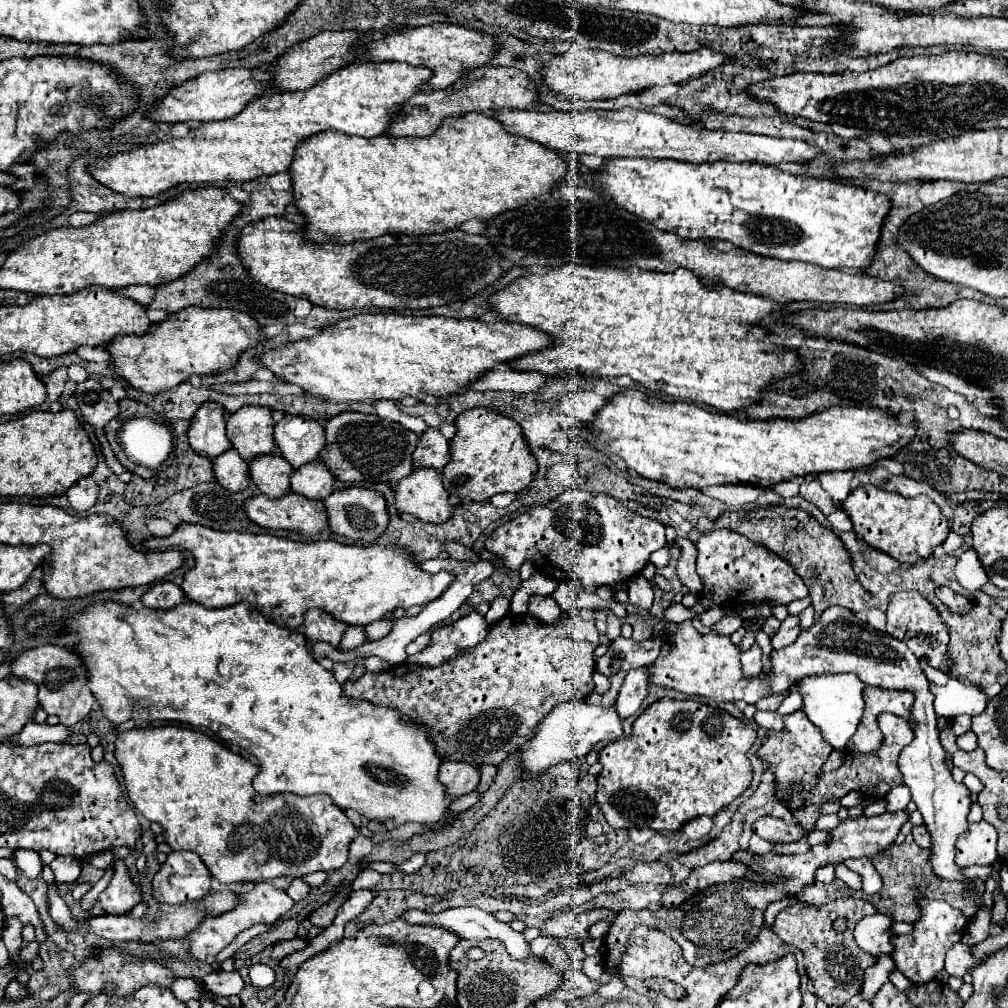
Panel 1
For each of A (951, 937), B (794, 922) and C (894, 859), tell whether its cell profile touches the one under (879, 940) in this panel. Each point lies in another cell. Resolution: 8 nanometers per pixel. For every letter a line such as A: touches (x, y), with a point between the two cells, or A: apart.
A: touches (892, 944)
B: touches (855, 939)
C: touches (886, 915)

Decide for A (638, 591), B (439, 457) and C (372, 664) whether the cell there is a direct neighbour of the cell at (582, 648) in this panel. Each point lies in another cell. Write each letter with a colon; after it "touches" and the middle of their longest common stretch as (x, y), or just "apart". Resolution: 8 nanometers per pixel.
A: apart
B: apart
C: touches (379, 671)

